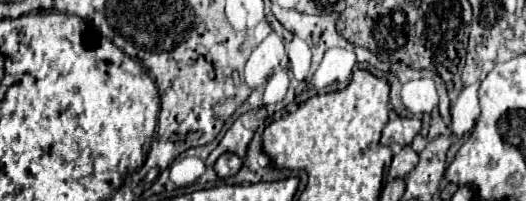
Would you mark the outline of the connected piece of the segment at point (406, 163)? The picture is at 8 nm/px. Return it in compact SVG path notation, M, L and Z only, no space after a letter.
M403 146L399 150L395 150L391 168L389 168L389 176L391 178L405 178L419 162L419 154L411 148L411 146Z

